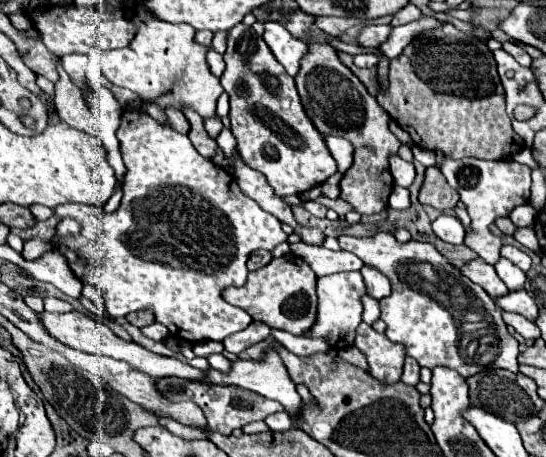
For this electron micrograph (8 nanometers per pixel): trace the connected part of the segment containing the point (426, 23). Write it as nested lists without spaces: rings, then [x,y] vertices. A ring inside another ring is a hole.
[[[421,17],[406,25],[394,27],[388,41],[384,41],[380,47],[385,47],[385,54],[391,54],[391,59],[394,59],[402,53],[416,35],[420,35],[422,31],[428,31],[428,29],[442,28],[443,24],[432,17]]]

